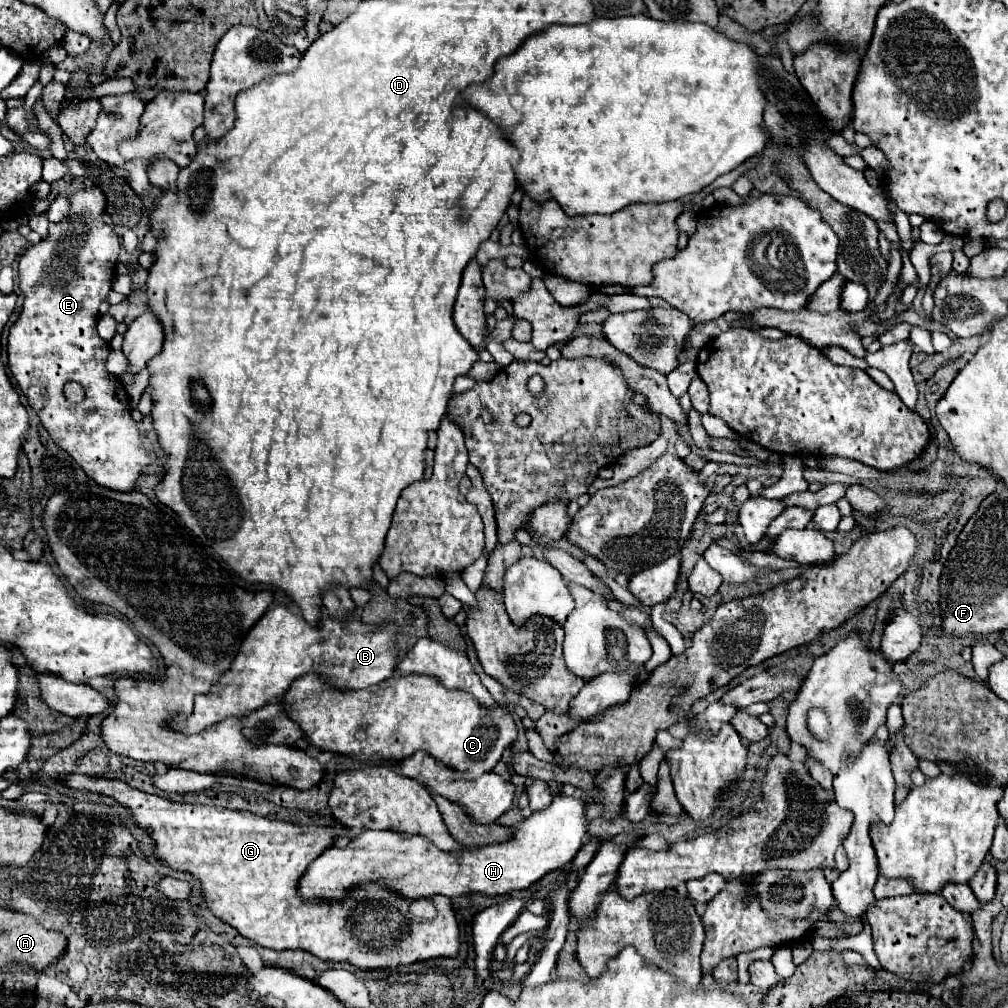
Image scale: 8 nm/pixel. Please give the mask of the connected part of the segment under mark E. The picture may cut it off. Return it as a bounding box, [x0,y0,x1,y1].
[8,186,150,492]

